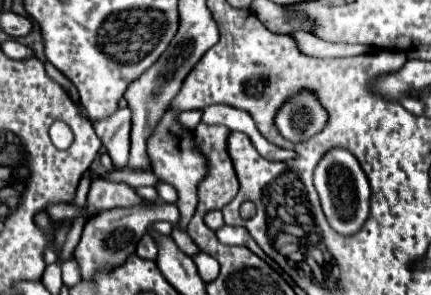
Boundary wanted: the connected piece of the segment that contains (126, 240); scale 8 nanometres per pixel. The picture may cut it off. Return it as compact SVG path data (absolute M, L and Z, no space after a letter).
M143 202L141 206L101 210L95 216L91 216L85 222L81 242L75 248L75 260L81 266L83 278L91 278L93 272L97 268L101 268L101 266L117 266L117 264L123 264L125 258L135 252L135 246L137 246L139 238L157 220L167 220L167 222L175 224L179 220L177 206L175 204L167 204L167 202Z

